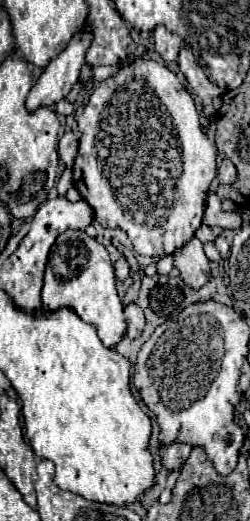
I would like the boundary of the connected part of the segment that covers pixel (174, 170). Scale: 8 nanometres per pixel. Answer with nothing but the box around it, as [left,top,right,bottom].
[73,58,217,258]

